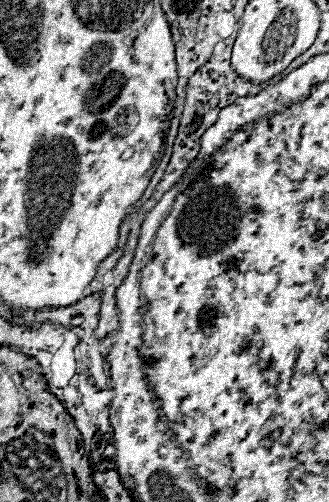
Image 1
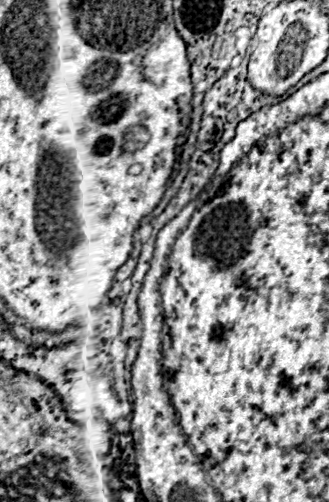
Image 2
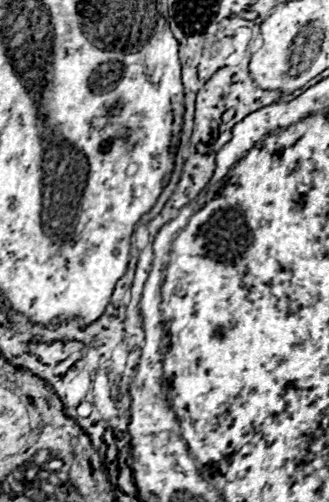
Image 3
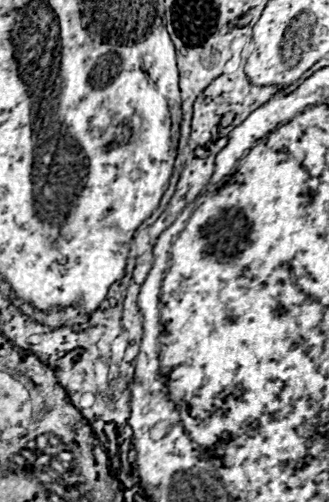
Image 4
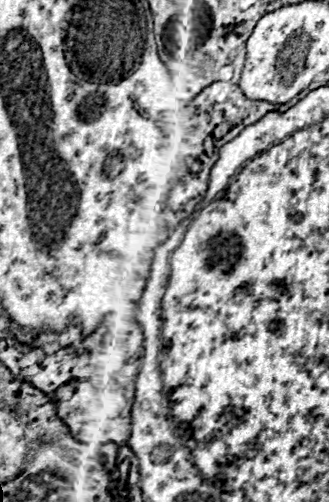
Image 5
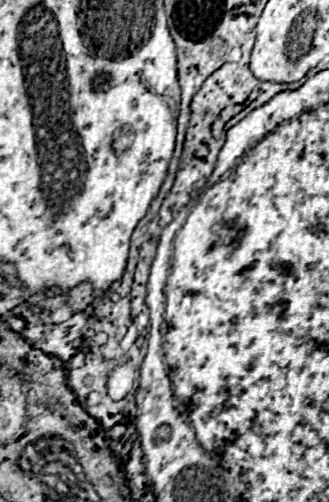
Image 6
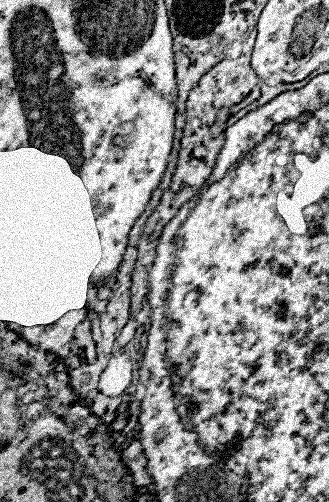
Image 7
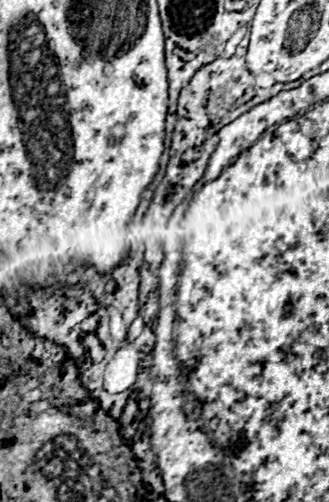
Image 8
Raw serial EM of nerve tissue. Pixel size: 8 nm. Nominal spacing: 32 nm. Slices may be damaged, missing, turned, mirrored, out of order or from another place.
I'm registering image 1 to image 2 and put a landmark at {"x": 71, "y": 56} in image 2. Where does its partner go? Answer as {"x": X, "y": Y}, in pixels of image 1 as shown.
{"x": 68, "y": 42}

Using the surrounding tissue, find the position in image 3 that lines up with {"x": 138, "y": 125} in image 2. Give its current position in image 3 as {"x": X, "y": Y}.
{"x": 138, "y": 126}

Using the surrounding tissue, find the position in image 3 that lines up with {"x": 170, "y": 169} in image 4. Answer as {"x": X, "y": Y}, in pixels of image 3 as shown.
{"x": 169, "y": 163}

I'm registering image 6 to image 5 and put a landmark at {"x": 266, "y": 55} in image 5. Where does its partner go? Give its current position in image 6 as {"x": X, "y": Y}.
{"x": 274, "y": 38}

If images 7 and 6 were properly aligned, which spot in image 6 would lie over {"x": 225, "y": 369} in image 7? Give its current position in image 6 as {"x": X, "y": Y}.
{"x": 220, "y": 368}

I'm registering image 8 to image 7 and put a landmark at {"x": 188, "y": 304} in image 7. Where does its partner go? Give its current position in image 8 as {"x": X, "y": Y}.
{"x": 195, "y": 302}

